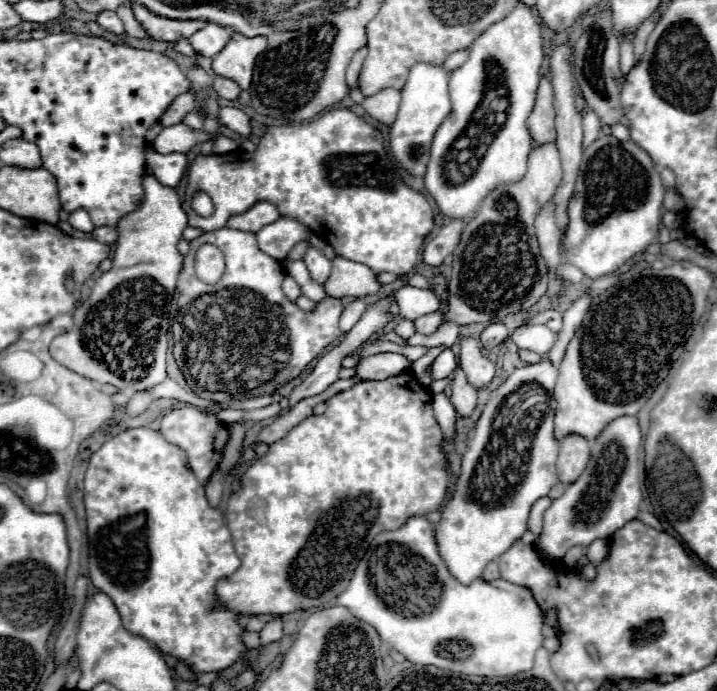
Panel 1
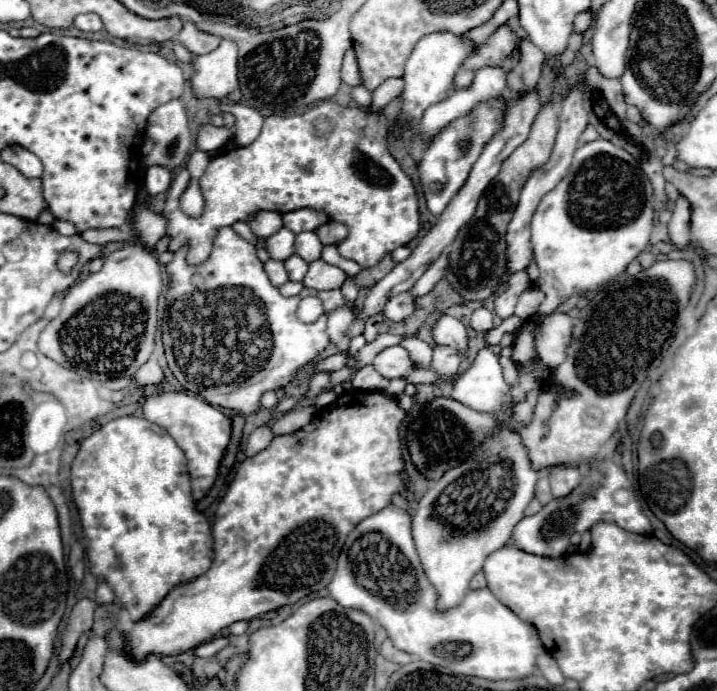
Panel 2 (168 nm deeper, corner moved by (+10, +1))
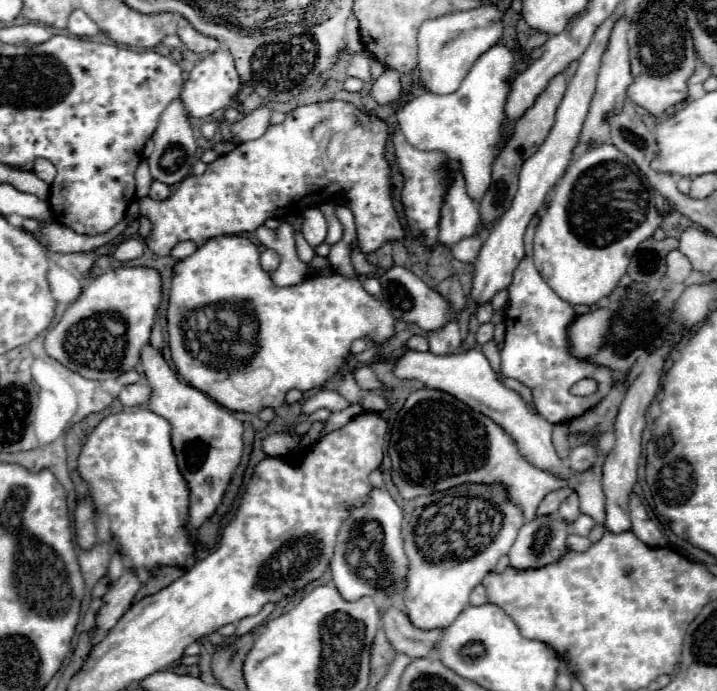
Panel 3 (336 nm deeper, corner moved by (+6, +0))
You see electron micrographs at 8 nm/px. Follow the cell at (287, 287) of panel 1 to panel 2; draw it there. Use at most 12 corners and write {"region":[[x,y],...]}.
{"region":[[268,259],[264,271],[274,287],[288,281],[284,263]]}

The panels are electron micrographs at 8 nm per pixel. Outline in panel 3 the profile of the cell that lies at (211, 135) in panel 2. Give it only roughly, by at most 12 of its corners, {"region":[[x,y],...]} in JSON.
{"region":[[256,108],[232,126],[232,142],[260,138],[270,126],[272,110]]}

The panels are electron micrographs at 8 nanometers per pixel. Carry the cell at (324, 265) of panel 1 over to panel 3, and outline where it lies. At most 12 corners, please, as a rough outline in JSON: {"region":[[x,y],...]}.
{"region":[[318,208],[302,214],[302,234],[316,248],[326,240],[326,218]]}

